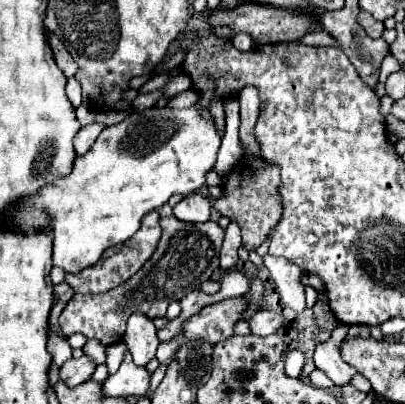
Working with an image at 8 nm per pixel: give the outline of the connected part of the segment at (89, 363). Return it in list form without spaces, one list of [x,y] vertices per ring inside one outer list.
[[[83,355],[81,359],[73,359],[73,361],[67,361],[61,369],[61,379],[69,385],[69,387],[77,387],[85,381],[91,379],[91,375],[95,373],[95,361],[87,355]]]

